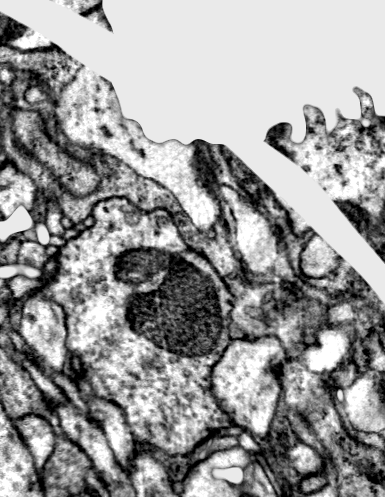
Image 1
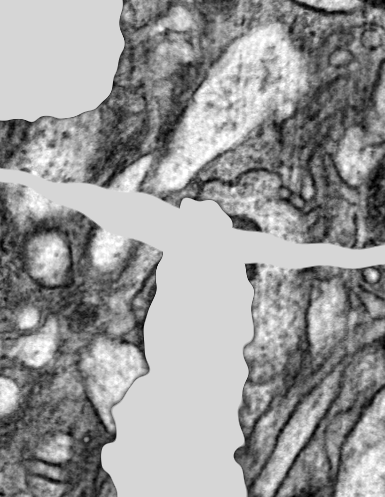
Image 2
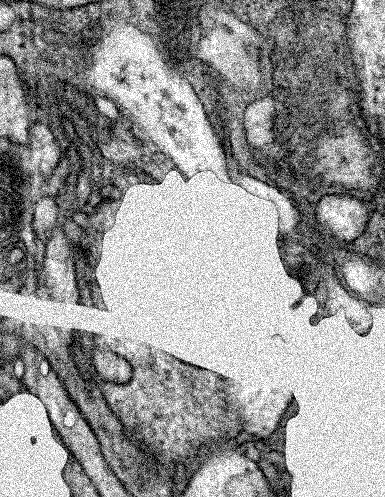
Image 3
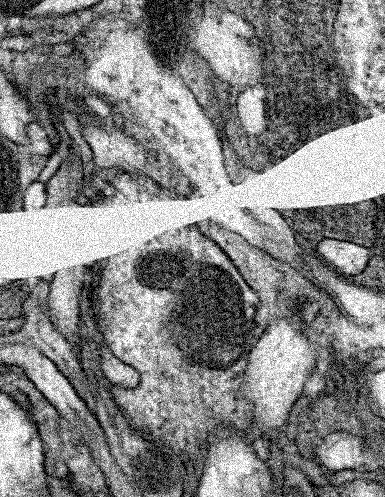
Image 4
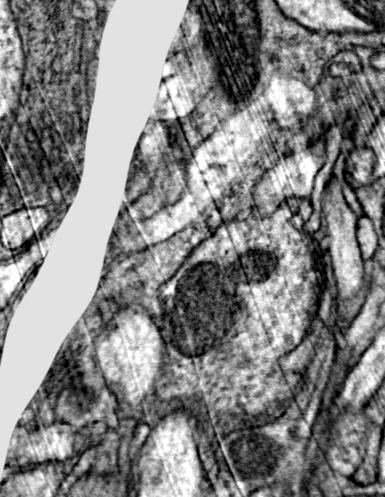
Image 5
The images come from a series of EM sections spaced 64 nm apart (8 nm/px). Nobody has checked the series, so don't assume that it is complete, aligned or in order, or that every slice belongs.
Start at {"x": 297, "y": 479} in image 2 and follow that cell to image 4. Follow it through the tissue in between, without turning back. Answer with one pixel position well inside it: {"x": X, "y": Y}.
{"x": 88, "y": 475}

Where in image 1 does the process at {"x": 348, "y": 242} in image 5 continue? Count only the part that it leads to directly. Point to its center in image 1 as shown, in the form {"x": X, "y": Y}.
{"x": 42, "y": 329}

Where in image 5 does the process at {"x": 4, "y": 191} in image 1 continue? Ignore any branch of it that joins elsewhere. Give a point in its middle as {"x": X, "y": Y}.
{"x": 360, "y": 161}

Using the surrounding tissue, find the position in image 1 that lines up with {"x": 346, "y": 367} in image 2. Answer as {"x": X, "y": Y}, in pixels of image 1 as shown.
{"x": 28, "y": 372}

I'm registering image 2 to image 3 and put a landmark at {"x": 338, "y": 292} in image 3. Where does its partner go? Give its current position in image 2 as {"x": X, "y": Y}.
{"x": 47, "y": 329}

